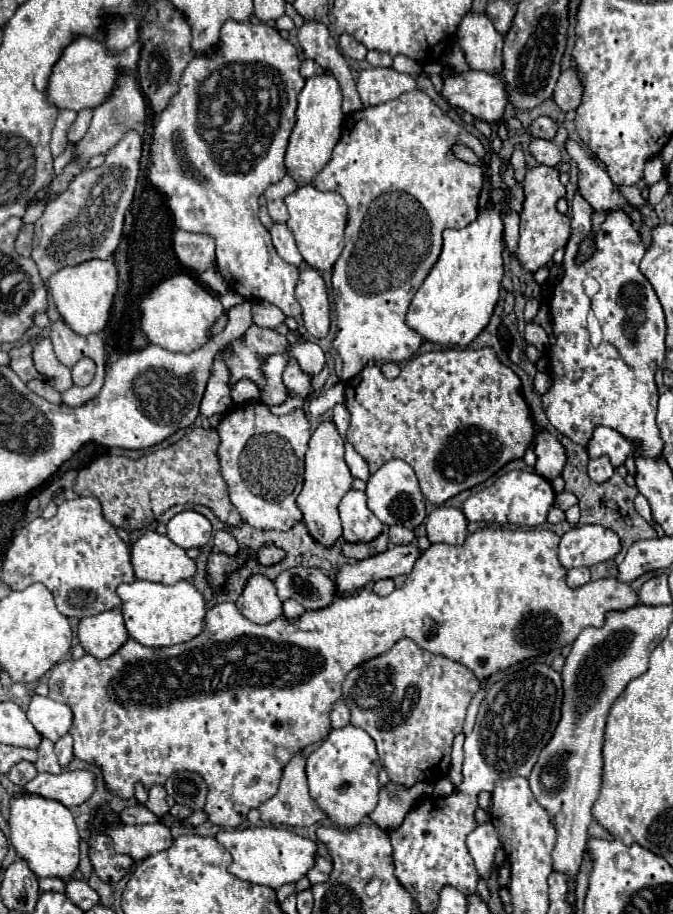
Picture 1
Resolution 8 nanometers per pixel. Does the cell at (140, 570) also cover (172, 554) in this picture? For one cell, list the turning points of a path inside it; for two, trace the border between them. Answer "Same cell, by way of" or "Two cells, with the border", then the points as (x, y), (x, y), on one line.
Same cell, by way of (156, 559)

